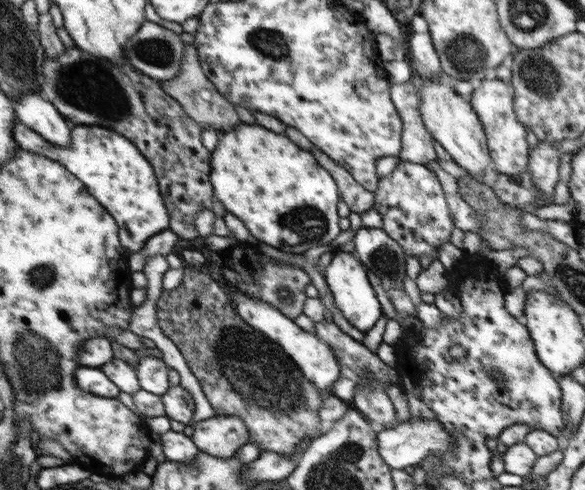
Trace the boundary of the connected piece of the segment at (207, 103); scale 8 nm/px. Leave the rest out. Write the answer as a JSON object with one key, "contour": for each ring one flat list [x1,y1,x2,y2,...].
{"contour":[[187,44,182,54,180,71,169,80,161,82,163,91,166,91,167,95,170,95,174,100,178,101,178,104,184,109,184,111,192,118,196,123,199,123,201,127,214,126,218,132,222,133,232,129,234,126,242,123,234,105,229,103,218,89,214,87,214,84,204,75,202,68,200,67,199,57,197,49,192,44]]}

